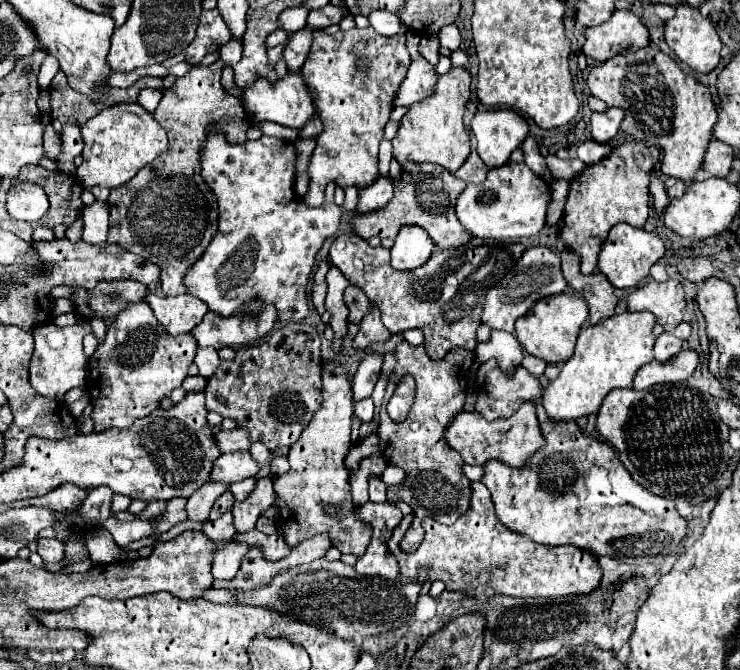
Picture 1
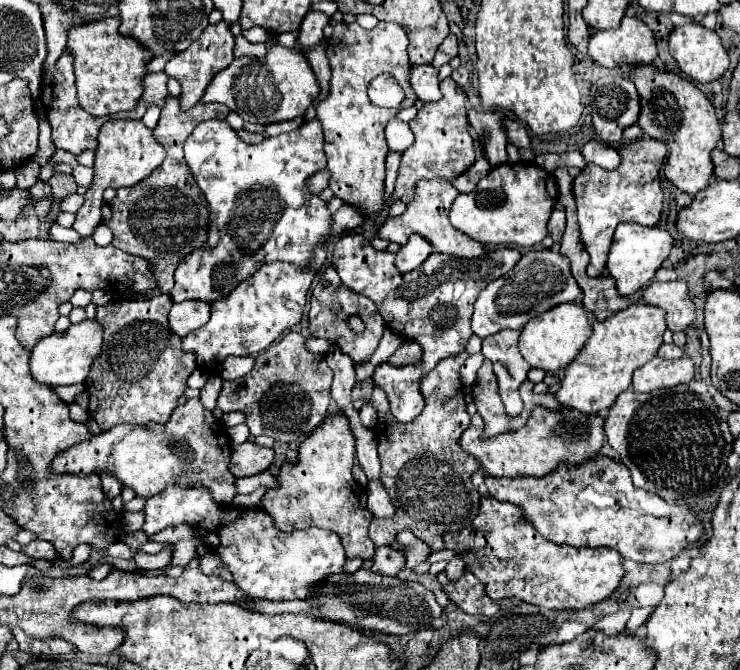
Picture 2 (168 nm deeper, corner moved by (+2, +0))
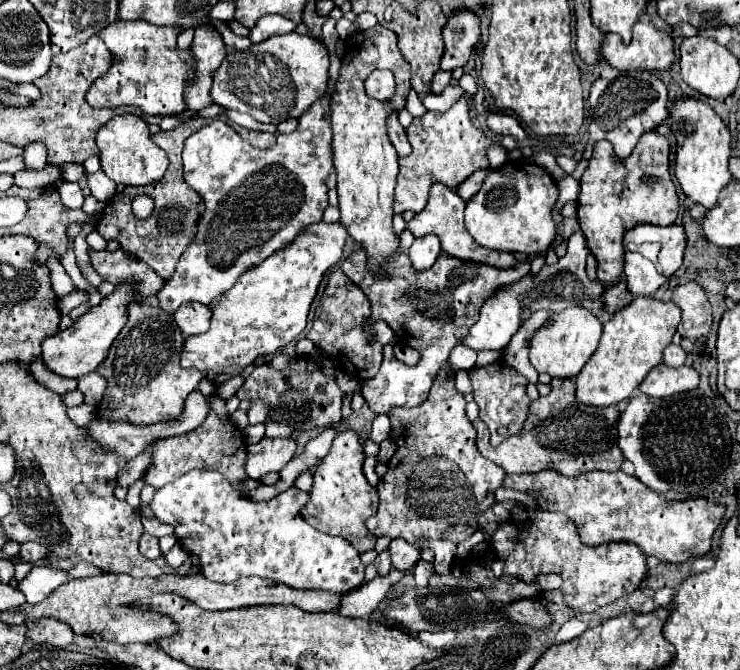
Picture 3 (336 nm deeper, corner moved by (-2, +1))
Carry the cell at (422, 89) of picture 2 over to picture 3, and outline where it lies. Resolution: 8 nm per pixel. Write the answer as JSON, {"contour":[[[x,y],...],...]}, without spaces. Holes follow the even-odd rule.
{"contour":[[[438,71],[436,77],[434,77],[434,81],[432,81],[432,93],[442,93],[442,89],[450,83],[450,79],[452,79],[450,73],[446,73],[446,71]]]}

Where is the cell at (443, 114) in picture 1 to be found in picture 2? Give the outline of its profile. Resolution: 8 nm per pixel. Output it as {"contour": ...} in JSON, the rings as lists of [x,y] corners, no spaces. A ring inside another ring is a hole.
{"contour":[[[446,78],[440,82],[442,98],[438,102],[424,104],[416,118],[410,120],[410,128],[416,136],[414,144],[402,152],[400,170],[396,178],[396,190],[392,198],[402,198],[406,204],[412,200],[412,188],[420,178],[432,180],[432,178],[444,178],[454,180],[464,170],[472,166],[476,160],[474,150],[474,136],[468,132],[468,118],[466,118],[466,94],[464,88],[458,86],[452,78]]]}

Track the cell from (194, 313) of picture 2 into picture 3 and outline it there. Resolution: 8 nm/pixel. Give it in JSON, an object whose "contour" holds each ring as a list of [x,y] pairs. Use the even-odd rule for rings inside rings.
{"contour":[[[184,303],[176,309],[174,317],[186,337],[204,333],[210,327],[210,307],[202,303]]]}

